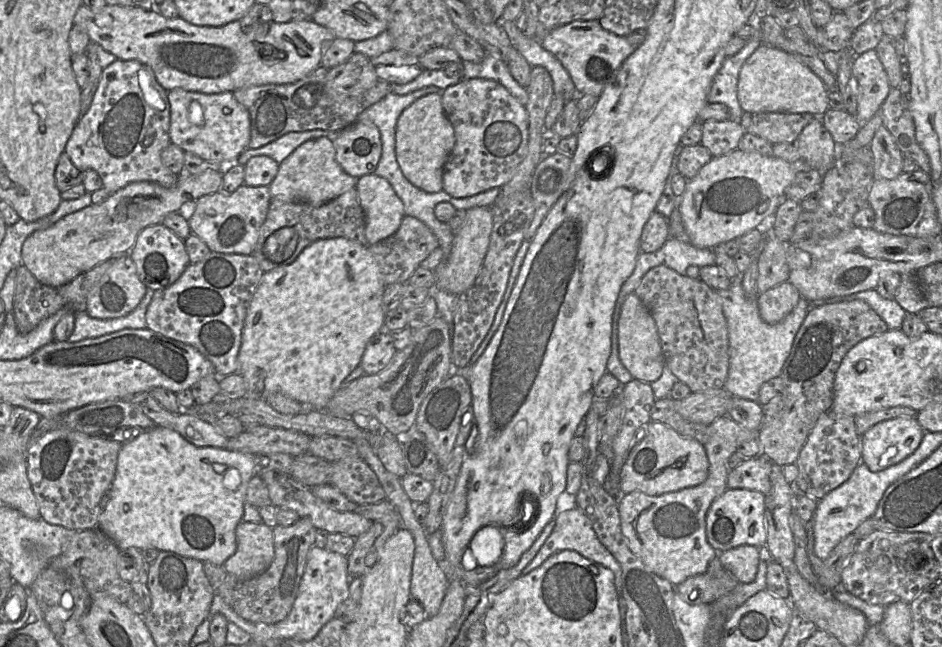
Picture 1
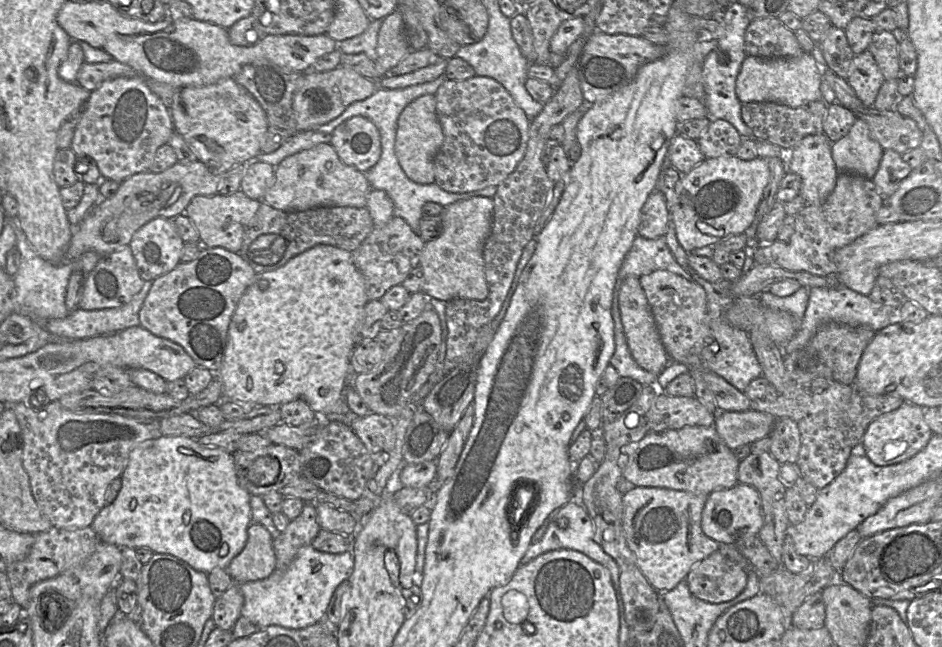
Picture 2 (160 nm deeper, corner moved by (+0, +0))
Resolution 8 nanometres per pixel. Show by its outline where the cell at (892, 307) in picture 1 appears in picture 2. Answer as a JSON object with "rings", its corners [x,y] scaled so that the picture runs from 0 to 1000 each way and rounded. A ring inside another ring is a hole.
{"rings":[[[890,439],[877,445],[864,444],[859,447],[859,464],[850,495],[849,509],[838,529],[828,536],[831,539],[832,552],[851,538],[865,518],[870,504],[878,498],[917,504],[931,513],[944,501],[955,496],[956,493],[952,490],[952,476],[928,467],[923,457],[911,453],[896,440]]]}

